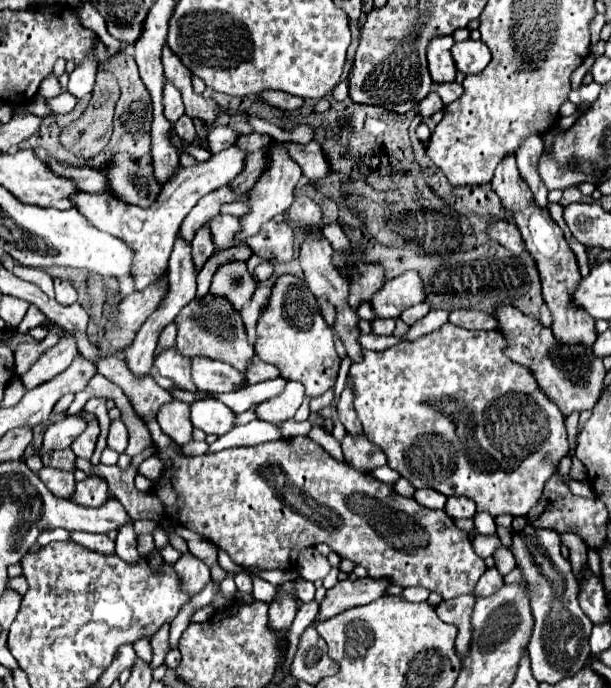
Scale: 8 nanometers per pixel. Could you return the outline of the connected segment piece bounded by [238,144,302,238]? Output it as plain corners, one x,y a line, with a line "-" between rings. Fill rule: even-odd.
272,144
270,146
270,168
262,174
262,178
254,184
254,188
250,188
250,196
248,196
248,206
250,212
246,216
242,216
242,232
238,234
240,238
252,236
260,230
260,226
268,220
272,220
274,216
282,214
290,204
292,204
292,190
298,184
298,180
302,178
302,170
298,168
298,164
294,160
290,160
290,156
286,154
286,148
280,144

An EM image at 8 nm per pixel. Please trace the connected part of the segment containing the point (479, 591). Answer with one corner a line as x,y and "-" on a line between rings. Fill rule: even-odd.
488,568
486,574
478,580
474,596
492,596
494,592
498,592
502,588
502,584
504,584
504,580
502,580
500,572
496,568

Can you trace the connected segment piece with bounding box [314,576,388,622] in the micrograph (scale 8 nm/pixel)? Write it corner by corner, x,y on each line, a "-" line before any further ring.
348,578
344,582
338,582
334,588
330,588
322,600
320,612
314,622
322,622
326,618
334,618
336,614
354,608
370,604
372,600
378,600
384,596
384,590
388,588
386,580
372,580
372,578

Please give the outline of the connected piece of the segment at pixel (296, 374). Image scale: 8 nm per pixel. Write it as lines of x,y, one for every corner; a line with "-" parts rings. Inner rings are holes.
280,276
274,284
270,304
256,326
254,350
260,360
274,364
284,380
302,382
310,398
322,396
336,382
340,356
334,350
334,334
324,322
314,294
306,288
306,282
296,276

